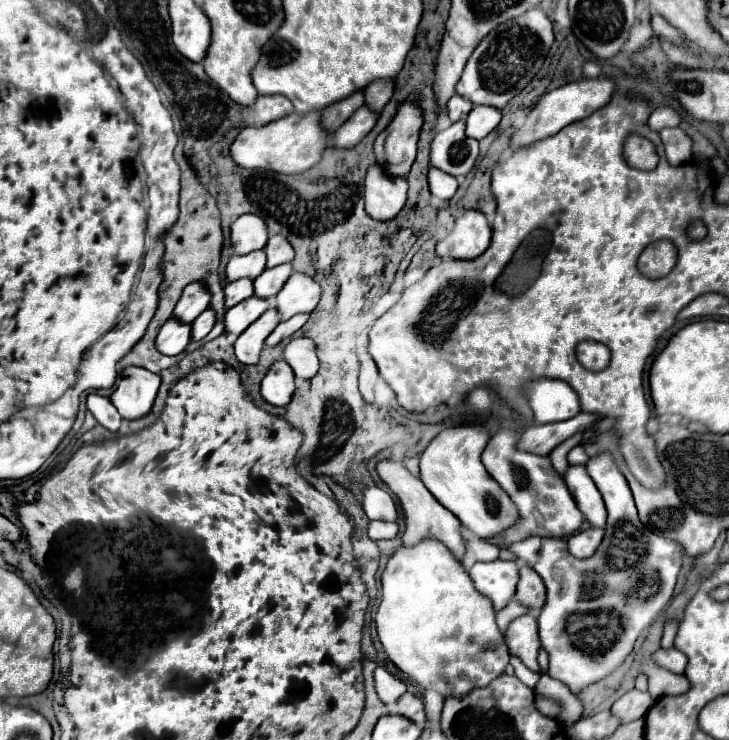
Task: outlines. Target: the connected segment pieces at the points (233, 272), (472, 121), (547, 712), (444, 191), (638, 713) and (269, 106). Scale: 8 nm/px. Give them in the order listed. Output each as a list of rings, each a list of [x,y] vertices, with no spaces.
[[[255,250],[245,256],[231,256],[231,260],[227,262],[227,268],[225,268],[227,282],[239,280],[239,278],[255,280],[265,270],[265,264],[267,264],[265,250]]]
[[[473,106],[467,116],[467,136],[481,140],[497,128],[501,122],[501,112],[491,106]]]
[[[535,698],[537,702],[535,702],[535,708],[543,714],[543,716],[549,716],[549,718],[555,718],[555,716],[559,716],[559,710],[561,710],[561,706],[555,702],[555,700],[551,700],[551,698]]]
[[[431,168],[429,170],[429,188],[431,188],[431,194],[435,198],[451,200],[459,188],[459,182],[455,176],[451,176],[439,168]]]
[[[633,689],[613,704],[611,714],[617,716],[621,724],[627,724],[644,718],[653,704],[654,700],[648,692]]]
[[[259,96],[253,108],[259,124],[269,124],[293,112],[293,104],[285,96]]]

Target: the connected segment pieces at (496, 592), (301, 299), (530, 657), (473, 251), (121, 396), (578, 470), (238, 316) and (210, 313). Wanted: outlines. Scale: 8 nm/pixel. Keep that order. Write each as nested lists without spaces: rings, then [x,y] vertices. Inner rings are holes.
[[[493,560],[493,562],[477,562],[469,572],[475,590],[487,596],[493,608],[503,610],[511,598],[515,596],[519,582],[519,566],[517,562]]]
[[[293,272],[281,292],[275,296],[281,320],[289,320],[293,314],[311,314],[321,300],[321,286],[307,274]]]
[[[523,614],[517,620],[513,620],[505,632],[505,640],[511,654],[519,656],[529,670],[539,672],[537,654],[541,644],[537,636],[537,618],[533,614]]]
[[[467,210],[455,220],[453,230],[437,242],[437,256],[441,258],[477,258],[483,254],[491,240],[491,226],[479,210]]]
[[[131,366],[121,372],[121,380],[111,394],[113,406],[127,420],[143,418],[151,412],[161,378],[149,370]]]
[[[571,466],[565,474],[565,482],[569,486],[571,496],[577,502],[577,508],[583,512],[583,516],[589,520],[589,524],[603,528],[605,518],[607,518],[605,504],[603,504],[603,498],[599,494],[595,482],[587,474],[585,466]]]
[[[251,296],[243,302],[239,302],[237,306],[229,308],[225,314],[225,332],[235,332],[241,334],[249,324],[253,324],[267,308],[269,308],[269,300]]]
[[[207,308],[203,314],[199,314],[197,316],[197,320],[193,322],[193,330],[191,330],[191,338],[193,340],[201,340],[201,338],[205,338],[209,332],[211,332],[211,328],[215,326],[215,310],[213,308]]]

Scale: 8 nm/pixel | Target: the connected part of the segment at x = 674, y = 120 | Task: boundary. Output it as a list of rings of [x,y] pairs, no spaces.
[[[657,106],[653,112],[651,112],[651,118],[649,118],[649,128],[651,130],[663,130],[667,126],[679,126],[681,122],[681,114],[673,108],[673,106]]]

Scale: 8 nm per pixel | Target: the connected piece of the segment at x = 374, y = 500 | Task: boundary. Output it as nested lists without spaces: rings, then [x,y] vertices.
[[[373,486],[363,492],[363,510],[371,520],[397,522],[397,506],[387,490]]]

